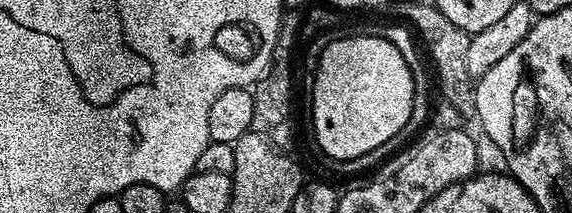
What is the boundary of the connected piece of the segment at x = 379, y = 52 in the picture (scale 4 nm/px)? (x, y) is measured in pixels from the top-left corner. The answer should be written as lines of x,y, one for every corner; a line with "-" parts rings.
351,35
325,46
309,91
315,140
325,155
342,162
368,154
402,130
413,110
414,78
393,42

